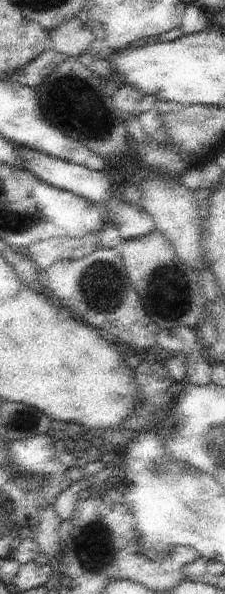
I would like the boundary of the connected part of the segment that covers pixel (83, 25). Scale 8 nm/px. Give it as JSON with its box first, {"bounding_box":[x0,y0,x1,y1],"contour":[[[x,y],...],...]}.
{"bounding_box":[50,19,94,58],"contour":[[[69,19],[50,32],[51,46],[68,57],[78,58],[91,48],[94,35],[89,22]]]}

